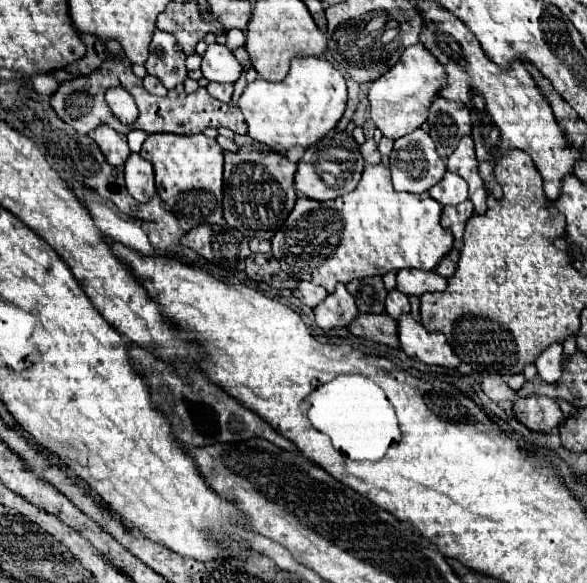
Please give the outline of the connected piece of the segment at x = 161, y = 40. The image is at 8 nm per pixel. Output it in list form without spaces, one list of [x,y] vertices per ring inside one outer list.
[[[156,30],[150,42],[150,56],[146,60],[148,74],[156,76],[168,90],[184,84],[188,78],[186,72],[186,54],[178,46],[176,38],[168,32]]]

